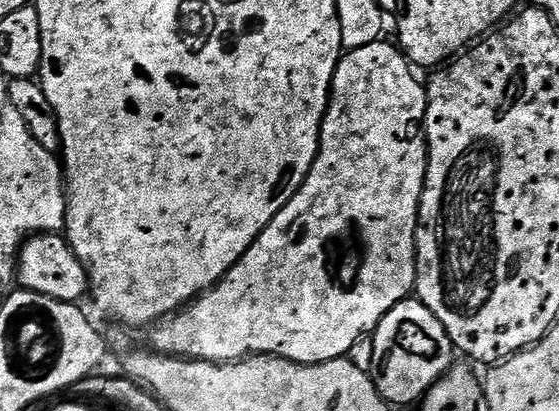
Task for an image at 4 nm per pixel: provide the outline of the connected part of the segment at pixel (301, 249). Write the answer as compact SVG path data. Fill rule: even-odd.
M382 39L375 43L367 43L367 47L342 52L341 62L337 65L333 76L333 86L329 92L329 106L321 124L321 150L317 152L317 158L307 179L289 200L287 207L283 207L283 211L279 211L279 215L275 215L275 219L267 223L259 239L255 239L255 243L247 247L239 263L235 263L235 267L227 271L227 275L218 285L211 286L206 293L190 301L184 309L177 310L170 317L162 317L152 326L152 348L156 352L163 353L167 357L187 357L190 361L228 363L244 361L250 355L260 355L282 357L300 365L318 365L340 357L348 358L352 354L349 352L365 336L366 340L375 333L377 325L392 308L400 301L406 301L411 297L417 284L417 216L429 162L429 143L425 139L422 125L429 95L423 81L413 74L415 69L409 58L392 40L390 41Z

